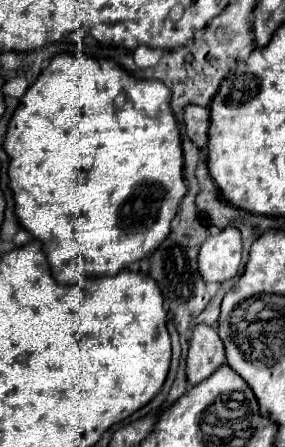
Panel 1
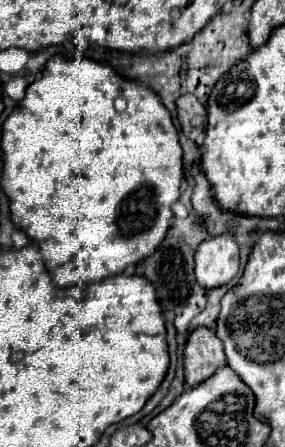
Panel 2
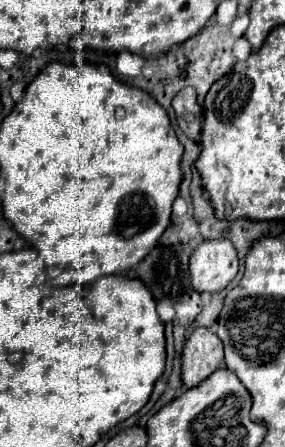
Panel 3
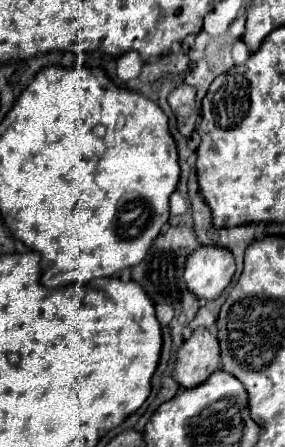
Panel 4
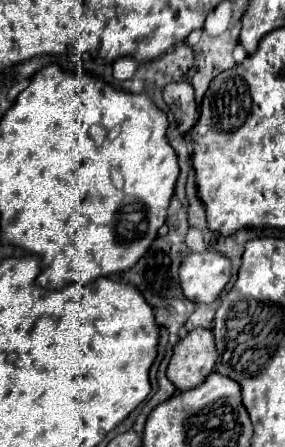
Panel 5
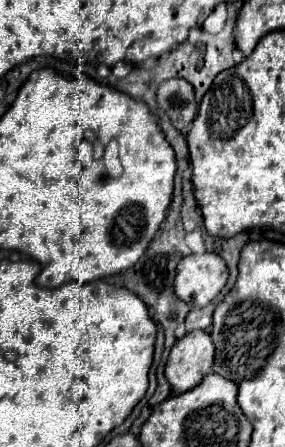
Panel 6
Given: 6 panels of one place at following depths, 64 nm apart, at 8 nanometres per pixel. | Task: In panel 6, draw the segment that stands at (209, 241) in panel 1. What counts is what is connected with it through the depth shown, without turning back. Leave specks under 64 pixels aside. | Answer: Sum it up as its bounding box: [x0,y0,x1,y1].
[172,254,228,308]

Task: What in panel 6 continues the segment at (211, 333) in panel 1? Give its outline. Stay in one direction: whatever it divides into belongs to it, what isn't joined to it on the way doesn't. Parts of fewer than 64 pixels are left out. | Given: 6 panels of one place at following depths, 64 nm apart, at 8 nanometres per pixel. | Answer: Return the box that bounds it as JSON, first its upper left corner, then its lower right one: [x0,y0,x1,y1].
[166,330,214,394]

